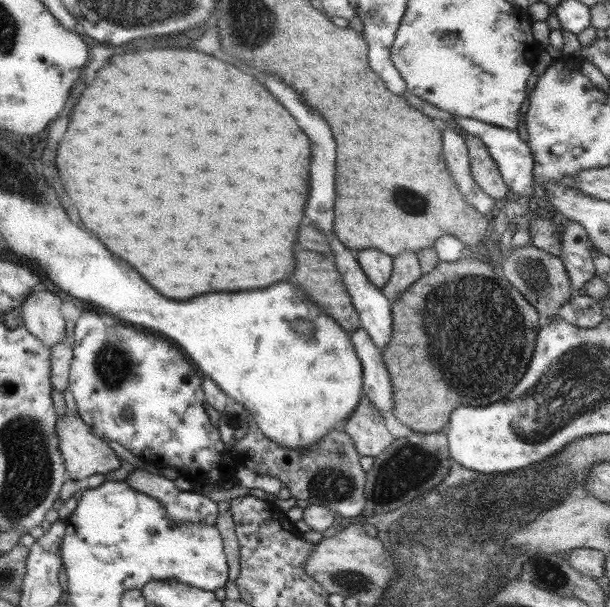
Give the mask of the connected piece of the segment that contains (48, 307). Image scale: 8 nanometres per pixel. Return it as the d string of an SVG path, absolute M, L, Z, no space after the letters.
M43 286L34 290L21 306L23 325L49 349L66 338L61 304L61 298L57 298L49 286Z

